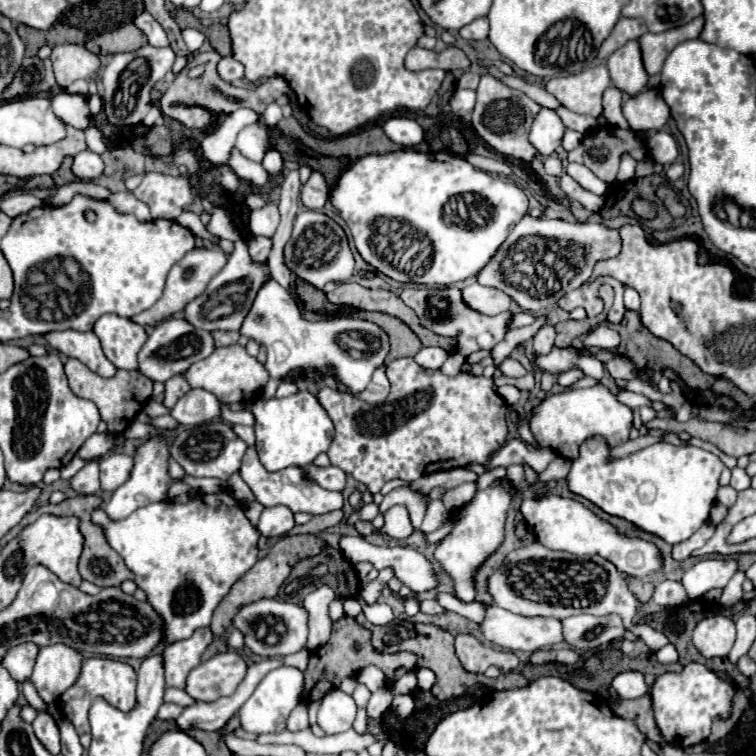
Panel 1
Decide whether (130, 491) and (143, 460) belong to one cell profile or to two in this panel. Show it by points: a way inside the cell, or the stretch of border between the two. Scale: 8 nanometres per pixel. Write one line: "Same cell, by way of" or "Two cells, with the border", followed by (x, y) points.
Same cell, by way of (137, 476)

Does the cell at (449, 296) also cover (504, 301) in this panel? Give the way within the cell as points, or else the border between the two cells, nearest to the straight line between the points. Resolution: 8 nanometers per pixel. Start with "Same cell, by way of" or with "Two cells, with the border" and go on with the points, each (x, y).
Two cells, with the border (461, 291), (464, 301), (473, 310), (479, 311), (480, 313), (484, 313), (484, 315), (499, 315), (504, 311), (509, 311)

